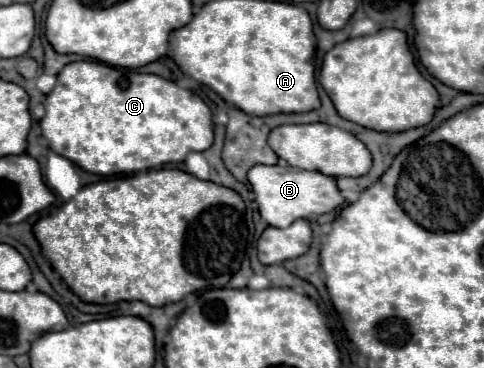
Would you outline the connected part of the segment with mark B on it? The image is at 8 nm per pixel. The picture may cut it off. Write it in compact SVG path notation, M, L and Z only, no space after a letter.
M256 164L254 168L250 168L246 178L252 186L254 196L256 196L258 212L260 212L262 220L268 226L276 226L276 228L286 228L298 218L308 220L312 216L326 214L344 202L340 190L336 186L336 180L332 176L322 174L322 172L310 172L310 170L300 170L300 168L292 168L292 166L278 166L278 164L276 166Z

